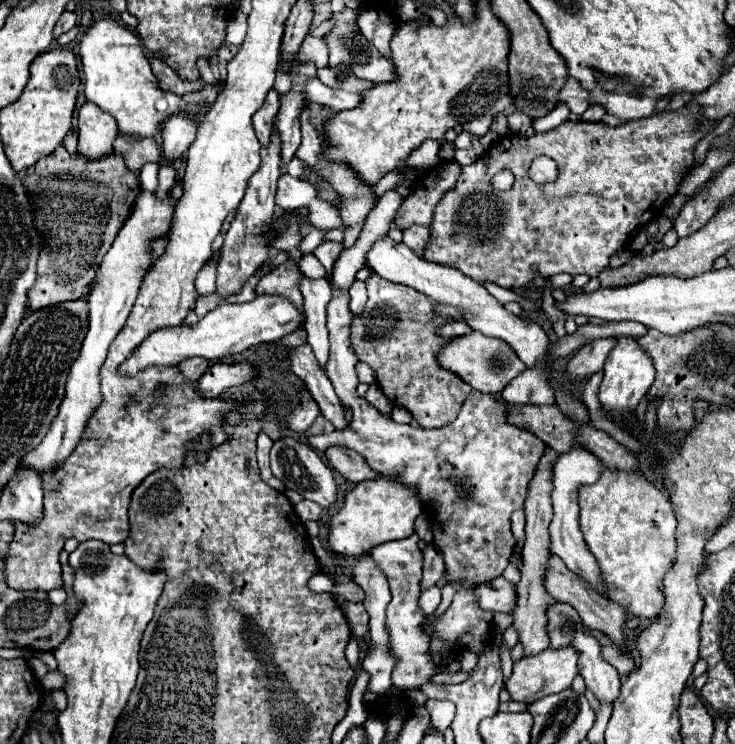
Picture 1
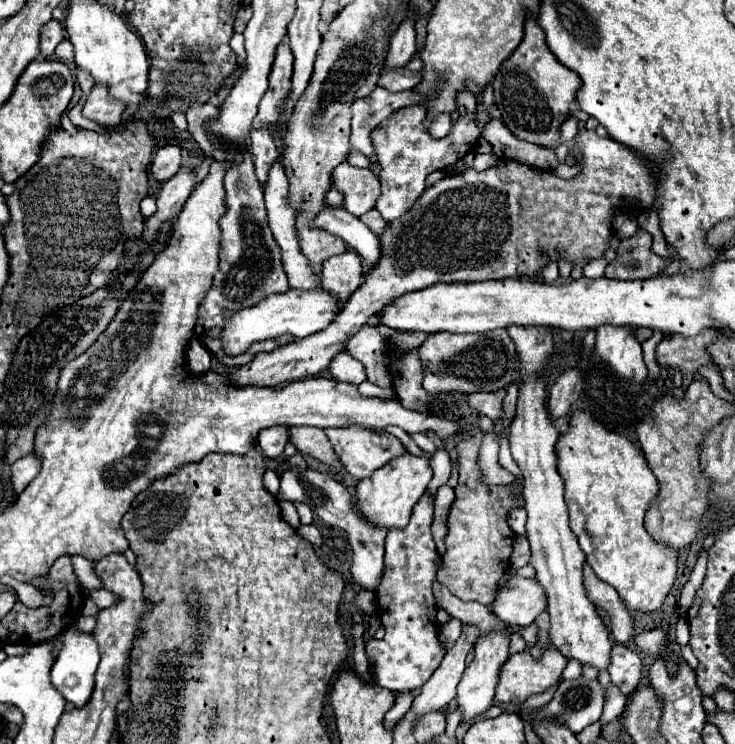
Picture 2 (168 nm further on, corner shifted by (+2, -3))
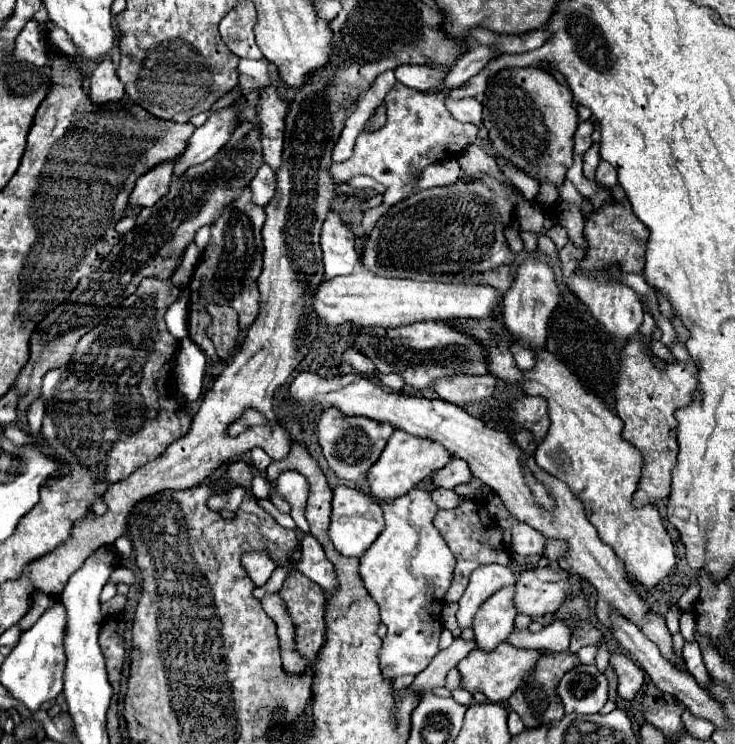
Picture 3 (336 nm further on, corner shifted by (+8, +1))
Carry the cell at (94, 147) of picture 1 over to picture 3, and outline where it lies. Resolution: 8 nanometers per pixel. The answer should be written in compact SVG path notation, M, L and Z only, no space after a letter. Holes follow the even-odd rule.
M105 57L91 75L89 97L93 103L107 103L107 101L119 101L123 95L125 87L115 73L115 65L109 57Z

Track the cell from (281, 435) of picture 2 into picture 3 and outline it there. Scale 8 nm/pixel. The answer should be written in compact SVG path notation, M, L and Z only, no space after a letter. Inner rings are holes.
M253 449L253 451L251 451L251 457L249 457L249 463L251 463L259 473L265 473L265 469L267 469L269 463L271 463L271 457L269 457L263 449Z

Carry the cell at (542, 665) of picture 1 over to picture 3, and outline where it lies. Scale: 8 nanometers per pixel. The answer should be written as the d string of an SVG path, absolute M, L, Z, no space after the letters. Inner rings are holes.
M501 643L501 647L497 647L497 651L477 651L475 649L457 665L459 687L469 693L481 691L483 695L487 695L489 701L501 703L523 683L523 677L535 667L537 659L539 659L539 651L517 649L509 643Z

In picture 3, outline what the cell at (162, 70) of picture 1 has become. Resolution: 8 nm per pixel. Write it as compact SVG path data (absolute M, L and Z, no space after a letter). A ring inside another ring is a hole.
M245 187L243 195L225 207L223 215L211 225L211 241L201 253L201 259L193 279L189 283L191 301L189 301L189 339L201 347L201 351L211 359L219 361L211 339L205 329L209 327L209 313L205 311L207 303L229 305L239 313L239 327L247 331L247 327L255 321L259 313L259 291L257 291L257 275L261 273L261 257L263 257L263 239L261 227L265 221L265 213L251 201L251 189Z

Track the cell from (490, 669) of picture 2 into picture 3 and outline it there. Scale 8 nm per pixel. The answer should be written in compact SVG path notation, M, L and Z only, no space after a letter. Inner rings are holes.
M515 585L503 587L501 591L497 591L497 595L485 599L481 611L477 611L473 629L479 649L491 651L511 633L513 619L517 615L517 609L513 607L513 587Z

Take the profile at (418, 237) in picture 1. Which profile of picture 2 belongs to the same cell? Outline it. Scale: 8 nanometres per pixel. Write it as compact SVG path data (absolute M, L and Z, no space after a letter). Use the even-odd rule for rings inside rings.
M423 105L403 107L395 111L395 115L389 115L383 123L379 123L379 127L375 127L375 133L371 135L371 139L375 139L375 153L383 167L379 177L381 197L377 201L377 209L387 221L403 217L413 207L415 199L419 199L419 195L425 191L425 177L431 171L455 165L475 147L477 129L473 113L467 113L467 119L459 119L451 133L445 135L443 139L433 139L429 135L429 131L421 125L423 117L425 117Z

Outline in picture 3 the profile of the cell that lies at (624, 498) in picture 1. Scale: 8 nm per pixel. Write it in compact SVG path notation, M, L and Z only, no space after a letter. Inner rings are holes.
M493 311L493 319L451 319L449 325L483 347L489 373L509 385L519 385L527 395L547 399L551 429L537 445L537 465L569 485L571 493L583 503L587 519L597 529L599 537L623 559L627 575L645 589L653 589L671 573L675 565L675 547L661 523L657 505L645 505L641 509L631 505L641 475L641 453L621 437L621 419L593 391L583 387L565 363L545 347L535 349L533 369L519 371L511 353L513 337L503 325L501 311Z

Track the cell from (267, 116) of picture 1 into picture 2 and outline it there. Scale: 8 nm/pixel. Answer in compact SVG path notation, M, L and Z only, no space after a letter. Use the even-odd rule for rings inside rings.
M259 127L259 129L253 129L253 131L251 131L249 153L251 153L251 159L253 159L253 163L255 163L257 179L259 179L261 183L265 183L265 181L267 181L269 167L271 167L271 163L273 163L275 157L277 157L275 141L273 141L273 137L269 135L269 131L267 131L265 127Z

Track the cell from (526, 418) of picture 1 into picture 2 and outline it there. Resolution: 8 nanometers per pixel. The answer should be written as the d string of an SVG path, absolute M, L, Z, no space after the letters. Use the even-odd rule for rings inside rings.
M505 389L493 393L471 393L467 395L467 403L473 409L477 409L481 415L487 415L491 421L501 421L505 417L503 397L505 397Z

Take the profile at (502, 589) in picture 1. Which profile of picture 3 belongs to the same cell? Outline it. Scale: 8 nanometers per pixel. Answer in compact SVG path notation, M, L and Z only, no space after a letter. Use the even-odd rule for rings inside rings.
M551 567L519 573L515 605L519 613L529 617L555 613L557 607L561 607L561 599L565 599L565 591L569 591L569 587L583 589L583 579L563 569L553 571Z

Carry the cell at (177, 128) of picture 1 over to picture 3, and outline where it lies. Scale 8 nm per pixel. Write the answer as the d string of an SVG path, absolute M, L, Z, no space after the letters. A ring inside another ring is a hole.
M161 163L147 171L135 185L133 193L129 195L131 207L153 207L157 199L169 193L169 181L173 175L173 163Z

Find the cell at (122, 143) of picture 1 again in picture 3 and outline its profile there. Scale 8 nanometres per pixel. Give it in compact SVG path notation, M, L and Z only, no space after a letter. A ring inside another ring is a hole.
M29 21L23 31L19 33L19 37L15 39L15 51L13 57L17 61L27 61L33 63L37 67L49 65L49 55L47 51L47 43L41 41L43 37L43 27L37 21Z

